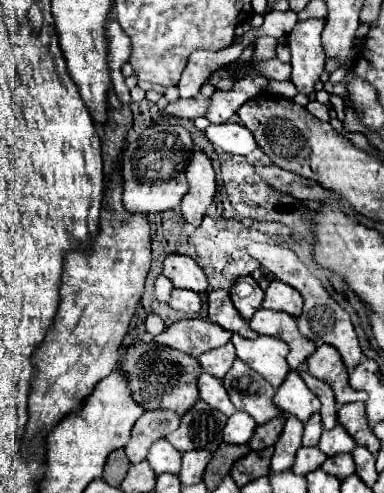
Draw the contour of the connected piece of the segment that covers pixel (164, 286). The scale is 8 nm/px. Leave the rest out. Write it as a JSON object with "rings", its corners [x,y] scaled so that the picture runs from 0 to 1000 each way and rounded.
{"rings":[[[411,560],[411,568],[406,568],[406,609],[411,613],[438,613],[438,600],[443,600],[448,584],[453,584],[453,576],[432,560]]]}

